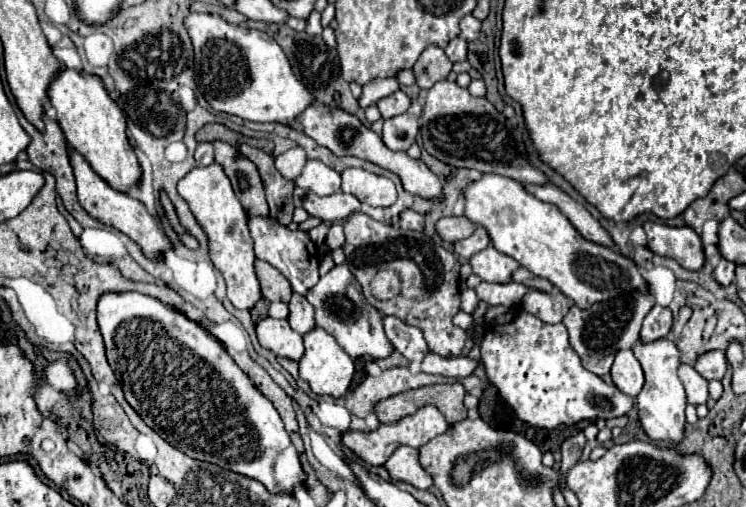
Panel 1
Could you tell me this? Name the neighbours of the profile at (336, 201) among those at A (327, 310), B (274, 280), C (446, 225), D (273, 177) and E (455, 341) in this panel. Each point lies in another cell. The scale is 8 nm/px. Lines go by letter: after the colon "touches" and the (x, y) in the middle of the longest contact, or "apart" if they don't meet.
A: apart
B: apart
C: apart
D: touches (292, 197)
E: touches (350, 214)

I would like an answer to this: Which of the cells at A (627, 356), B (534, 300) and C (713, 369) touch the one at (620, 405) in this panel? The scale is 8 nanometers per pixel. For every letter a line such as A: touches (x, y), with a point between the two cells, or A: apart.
A: touches (620, 390)
B: touches (537, 317)
C: apart

